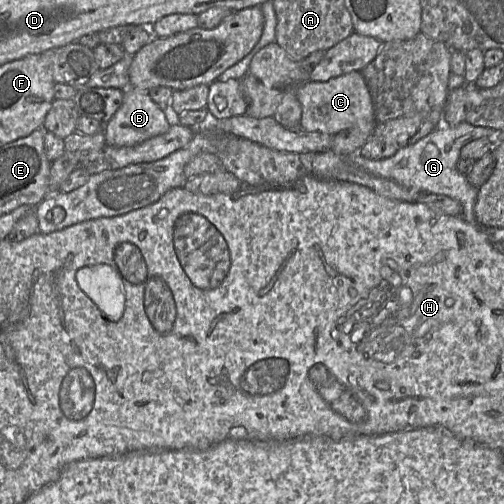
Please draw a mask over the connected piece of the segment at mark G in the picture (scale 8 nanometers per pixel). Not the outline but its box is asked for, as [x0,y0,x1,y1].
[349,122,496,225]

